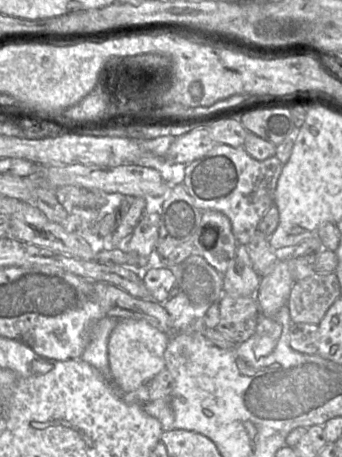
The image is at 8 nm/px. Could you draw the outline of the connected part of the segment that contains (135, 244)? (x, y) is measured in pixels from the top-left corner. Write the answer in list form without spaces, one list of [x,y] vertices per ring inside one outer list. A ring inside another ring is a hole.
[[[144,214],[128,240],[131,252],[149,257],[155,250],[159,238],[160,214]]]

